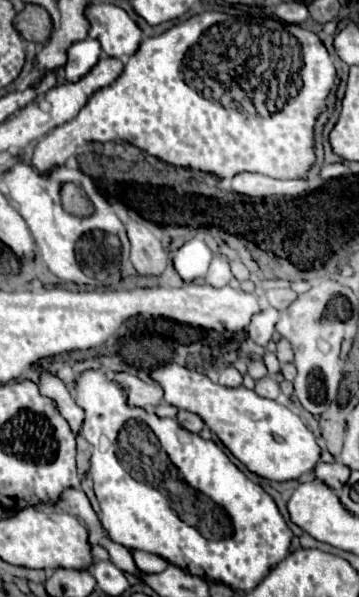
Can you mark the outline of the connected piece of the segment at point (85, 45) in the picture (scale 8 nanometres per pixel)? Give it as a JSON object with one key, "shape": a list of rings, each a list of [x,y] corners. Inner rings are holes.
{"shape":[[[85,38],[85,40],[73,42],[67,48],[67,64],[65,64],[67,80],[75,82],[83,74],[87,74],[87,70],[91,70],[91,66],[95,66],[95,62],[99,60],[99,54],[101,54],[99,40]]]}

